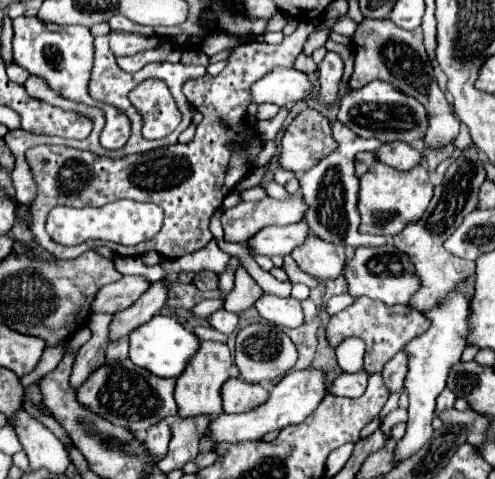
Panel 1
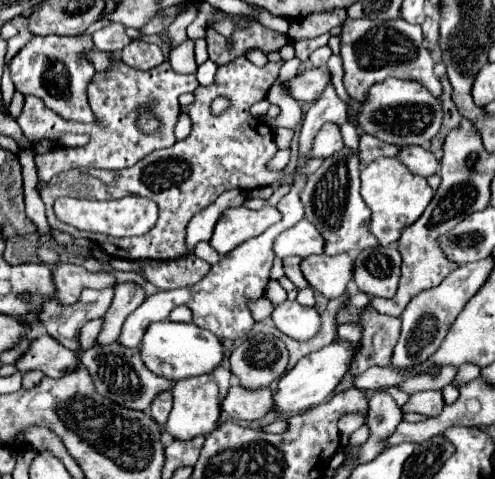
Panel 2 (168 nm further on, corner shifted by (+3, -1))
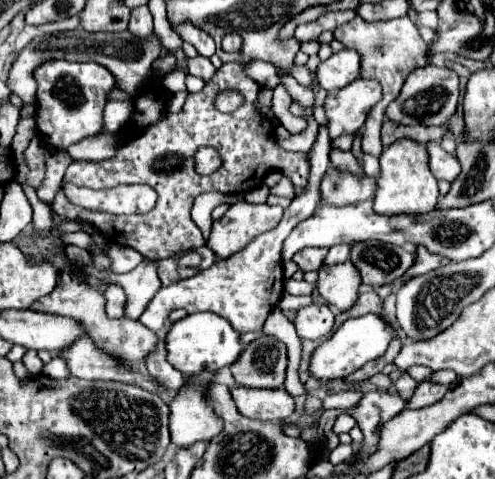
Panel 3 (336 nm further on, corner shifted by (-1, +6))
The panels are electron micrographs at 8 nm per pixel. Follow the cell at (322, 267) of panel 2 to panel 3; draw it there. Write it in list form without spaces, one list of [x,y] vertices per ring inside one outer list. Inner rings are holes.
[[[344,261],[338,265],[322,265],[318,271],[318,293],[332,303],[336,309],[346,311],[358,299],[360,271],[352,261]]]

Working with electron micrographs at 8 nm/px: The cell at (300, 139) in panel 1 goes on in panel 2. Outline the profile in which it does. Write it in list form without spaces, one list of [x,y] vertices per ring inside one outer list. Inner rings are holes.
[[[328,122],[316,134],[310,154],[312,154],[312,158],[318,158],[318,156],[328,158],[328,156],[332,156],[334,152],[338,152],[342,148],[344,148],[344,140],[342,140],[342,134],[340,134],[340,126]]]

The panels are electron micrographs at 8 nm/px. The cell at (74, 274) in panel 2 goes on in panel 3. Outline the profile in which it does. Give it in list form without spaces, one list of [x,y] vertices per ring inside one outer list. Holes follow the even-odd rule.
[[[110,245],[106,251],[106,257],[110,259],[110,265],[114,265],[114,273],[128,273],[134,269],[142,257],[130,247],[120,247],[120,245]]]

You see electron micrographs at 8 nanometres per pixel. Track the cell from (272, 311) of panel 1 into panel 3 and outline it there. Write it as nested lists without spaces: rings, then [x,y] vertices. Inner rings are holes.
[[[312,303],[298,309],[292,323],[302,339],[322,339],[332,333],[334,313],[328,309],[328,305]]]

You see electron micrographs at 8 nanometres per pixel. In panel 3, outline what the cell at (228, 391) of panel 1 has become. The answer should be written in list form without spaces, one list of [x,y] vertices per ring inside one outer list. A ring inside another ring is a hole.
[[[236,385],[230,393],[238,411],[250,419],[286,421],[294,411],[294,399],[284,389],[250,389]]]

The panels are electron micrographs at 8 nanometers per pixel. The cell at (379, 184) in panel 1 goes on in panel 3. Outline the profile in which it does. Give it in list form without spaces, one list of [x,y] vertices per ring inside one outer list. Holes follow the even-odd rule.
[[[400,139],[386,147],[380,155],[380,175],[376,179],[376,199],[374,199],[374,211],[378,215],[394,217],[394,215],[426,215],[430,213],[440,197],[436,177],[432,177],[428,169],[428,153],[424,145]]]

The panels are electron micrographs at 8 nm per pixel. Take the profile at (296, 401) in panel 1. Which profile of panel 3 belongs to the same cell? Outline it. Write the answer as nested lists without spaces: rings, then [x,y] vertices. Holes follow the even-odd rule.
[[[374,313],[356,317],[356,319],[348,319],[346,323],[342,323],[342,325],[332,333],[332,337],[328,337],[328,339],[312,353],[308,373],[312,375],[312,379],[318,379],[318,381],[344,379],[344,377],[348,377],[350,373],[354,373],[356,369],[360,369],[364,363],[382,357],[384,351],[386,351],[386,347],[388,347],[388,343],[392,341],[392,333],[394,333],[394,329],[392,329],[388,323],[384,323],[384,321],[380,319],[380,315],[374,315]]]

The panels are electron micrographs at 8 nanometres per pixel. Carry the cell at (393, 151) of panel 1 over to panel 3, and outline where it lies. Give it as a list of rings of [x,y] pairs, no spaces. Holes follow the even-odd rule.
[[[436,141],[426,143],[426,151],[428,151],[430,171],[434,173],[436,179],[454,181],[454,177],[458,177],[458,173],[460,173],[460,163],[456,161],[454,155],[446,153]]]

